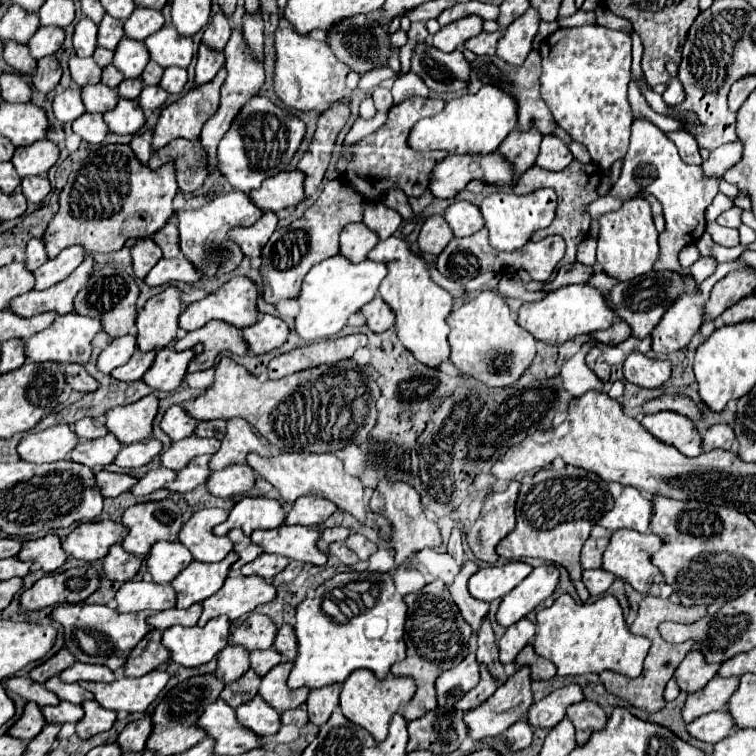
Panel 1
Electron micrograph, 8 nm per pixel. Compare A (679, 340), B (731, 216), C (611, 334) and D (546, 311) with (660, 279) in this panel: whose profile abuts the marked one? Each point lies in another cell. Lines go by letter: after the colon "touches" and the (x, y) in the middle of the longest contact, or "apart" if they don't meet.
A: touches (673, 305)
B: apart
C: touches (626, 322)
D: touches (604, 297)

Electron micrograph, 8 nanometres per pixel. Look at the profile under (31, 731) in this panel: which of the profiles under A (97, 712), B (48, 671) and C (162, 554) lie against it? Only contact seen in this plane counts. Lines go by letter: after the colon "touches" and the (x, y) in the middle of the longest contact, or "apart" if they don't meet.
A: apart
B: apart
C: apart

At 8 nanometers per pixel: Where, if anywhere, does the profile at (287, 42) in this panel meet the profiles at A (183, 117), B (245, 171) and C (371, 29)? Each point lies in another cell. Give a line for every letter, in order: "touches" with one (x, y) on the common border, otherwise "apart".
A: apart
B: touches (288, 108)
C: touches (337, 57)

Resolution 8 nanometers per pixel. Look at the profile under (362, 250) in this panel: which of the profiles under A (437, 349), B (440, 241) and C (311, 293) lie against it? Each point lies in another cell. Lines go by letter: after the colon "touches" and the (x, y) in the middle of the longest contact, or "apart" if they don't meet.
A: touches (372, 248)
B: apart
C: touches (352, 260)

